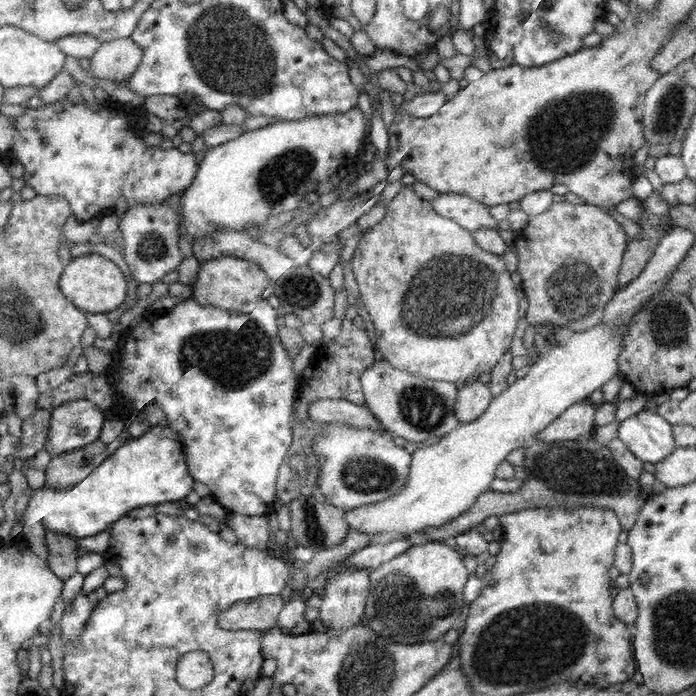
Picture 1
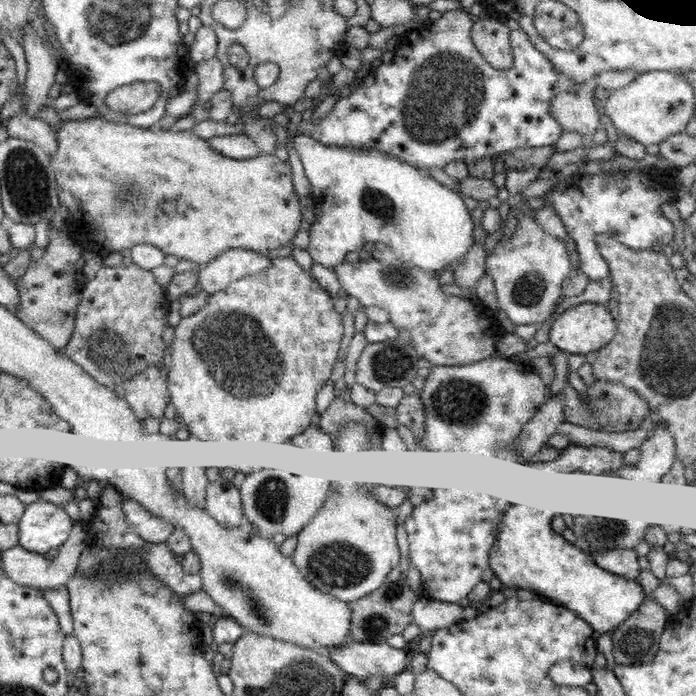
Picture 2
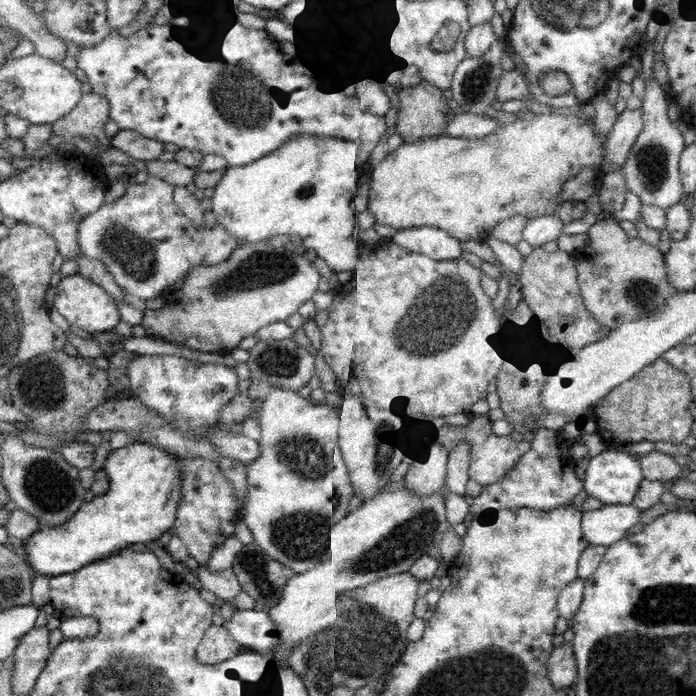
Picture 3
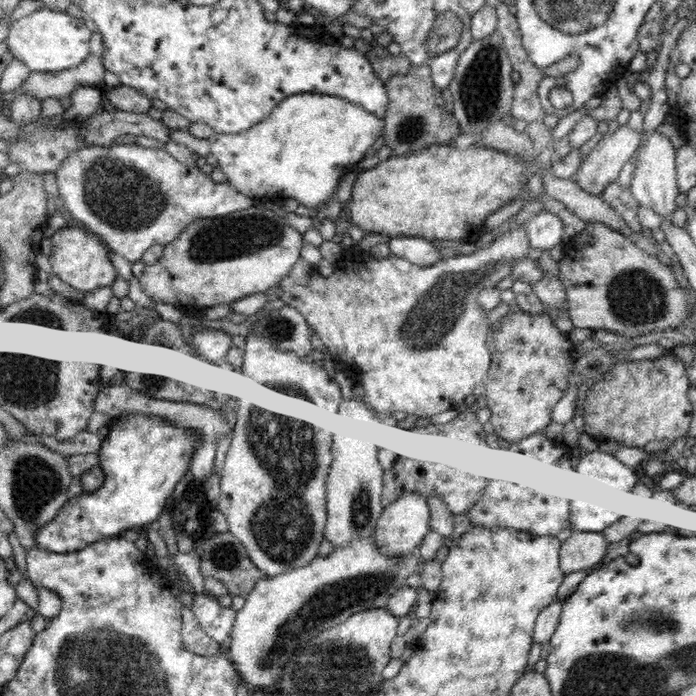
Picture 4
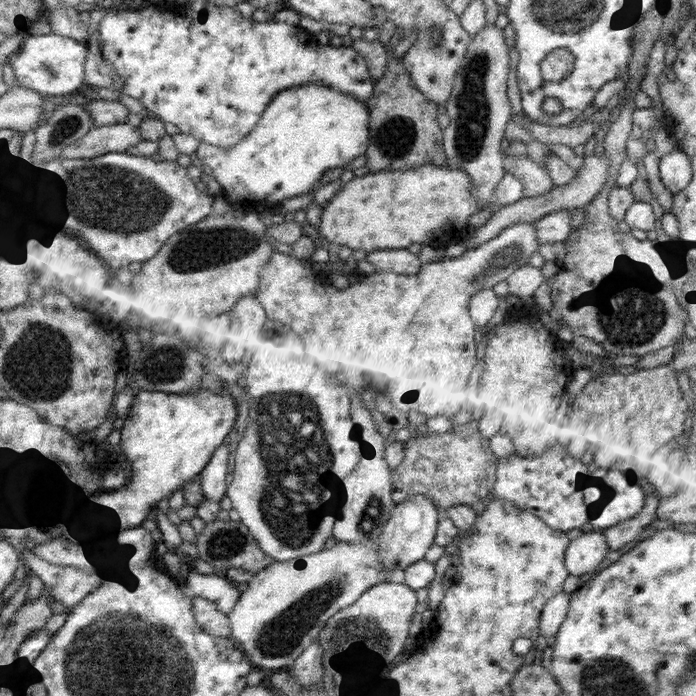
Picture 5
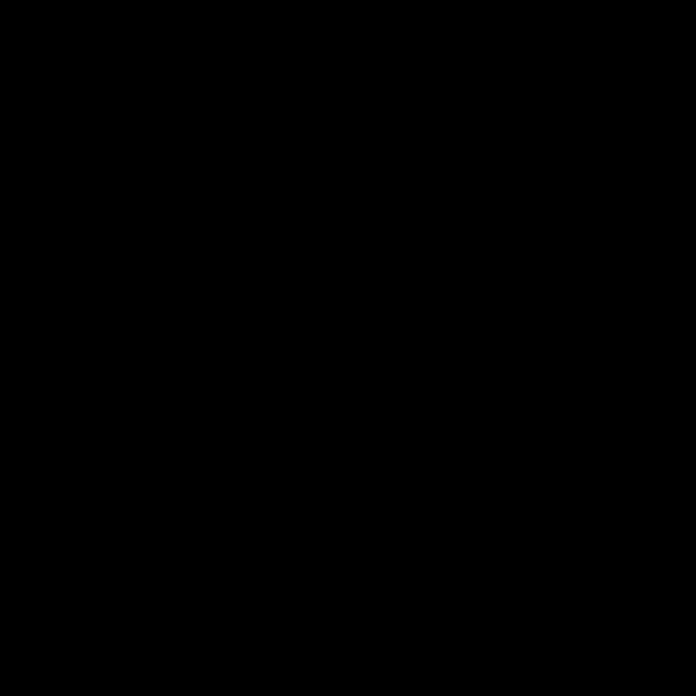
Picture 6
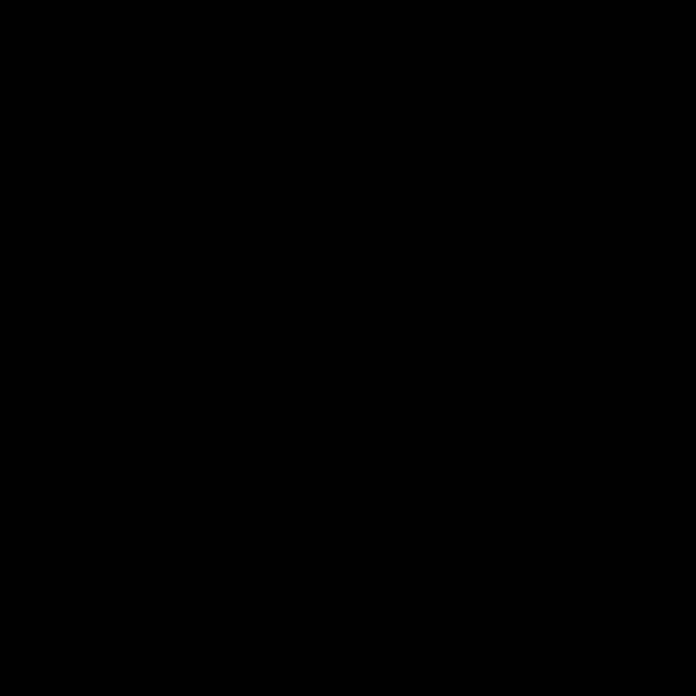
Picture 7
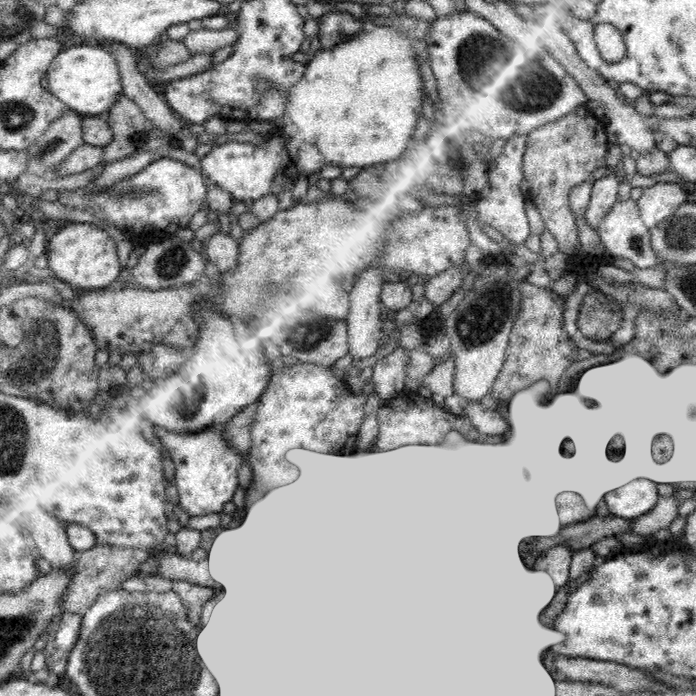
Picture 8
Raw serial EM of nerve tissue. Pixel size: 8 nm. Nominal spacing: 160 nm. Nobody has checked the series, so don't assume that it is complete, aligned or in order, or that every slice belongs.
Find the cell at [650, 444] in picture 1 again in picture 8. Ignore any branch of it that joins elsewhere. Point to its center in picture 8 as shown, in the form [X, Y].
[629, 492]

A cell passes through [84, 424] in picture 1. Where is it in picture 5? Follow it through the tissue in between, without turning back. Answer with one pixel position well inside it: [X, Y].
[168, 437]

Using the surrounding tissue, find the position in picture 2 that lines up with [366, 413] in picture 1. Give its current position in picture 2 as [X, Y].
[329, 503]

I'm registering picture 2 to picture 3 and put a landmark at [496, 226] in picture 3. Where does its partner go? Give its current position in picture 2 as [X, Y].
[175, 247]

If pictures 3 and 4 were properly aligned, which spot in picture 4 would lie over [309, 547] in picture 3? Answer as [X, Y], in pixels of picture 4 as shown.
[289, 544]

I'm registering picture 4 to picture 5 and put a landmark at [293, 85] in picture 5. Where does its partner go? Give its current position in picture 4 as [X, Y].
[304, 80]

